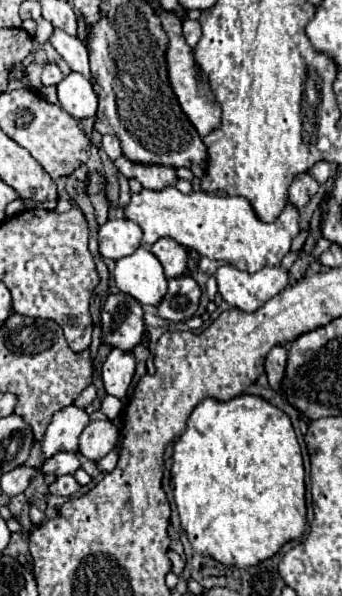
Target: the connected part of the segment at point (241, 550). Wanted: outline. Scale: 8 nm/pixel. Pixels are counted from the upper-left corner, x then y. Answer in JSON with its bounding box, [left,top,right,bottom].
[172,395,306,567]

